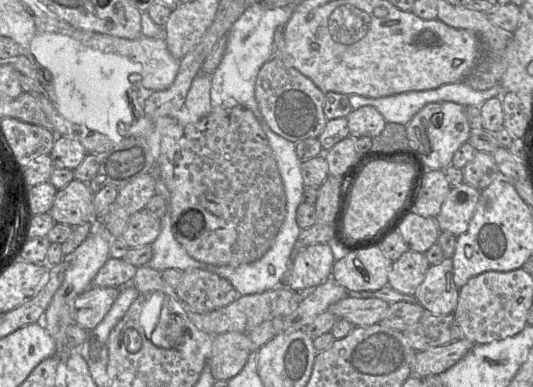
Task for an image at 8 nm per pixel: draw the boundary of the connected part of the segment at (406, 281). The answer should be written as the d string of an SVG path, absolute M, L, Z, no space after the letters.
M407 250L398 260L392 262L388 285L406 296L414 296L429 266L425 253Z

